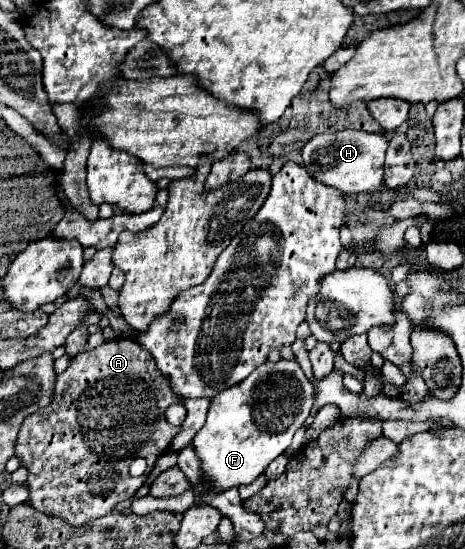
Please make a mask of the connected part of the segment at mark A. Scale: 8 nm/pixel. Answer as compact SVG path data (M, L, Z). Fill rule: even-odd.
M116 338L100 344L94 350L74 356L68 370L56 378L52 404L28 416L22 422L16 440L16 456L30 472L26 480L30 488L28 502L36 510L60 518L76 528L110 514L120 502L138 492L152 472L156 460L170 448L174 436L180 432L182 426L168 424L164 416L166 408L174 402L182 402L182 398L176 398L172 392L168 376L158 370L152 354L140 348L140 344L134 340ZM134 458L144 458L148 462L146 474L140 478L132 478L128 474L128 466Z

